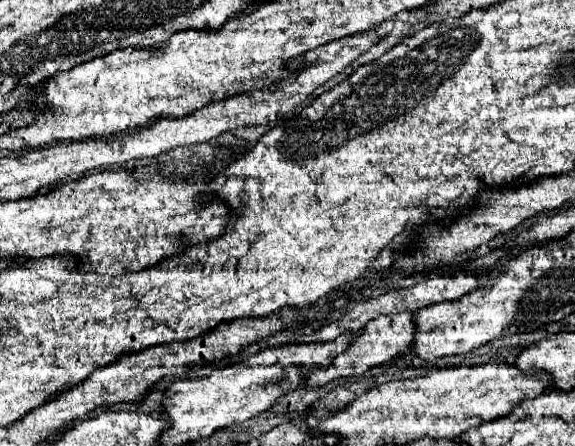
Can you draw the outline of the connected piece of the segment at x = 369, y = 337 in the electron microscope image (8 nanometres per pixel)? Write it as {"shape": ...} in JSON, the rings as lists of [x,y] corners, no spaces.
{"shape":[[[404,311],[404,313],[380,315],[380,317],[372,319],[372,321],[364,327],[362,337],[354,339],[354,341],[348,345],[348,349],[342,351],[338,357],[334,357],[334,361],[332,361],[328,367],[310,373],[306,385],[310,385],[310,387],[322,387],[322,385],[326,385],[326,383],[330,383],[330,381],[334,381],[334,379],[340,379],[340,377],[362,375],[362,373],[366,373],[368,369],[376,367],[376,365],[384,365],[384,363],[392,361],[394,357],[404,355],[406,351],[410,351],[412,341],[414,341],[414,335],[416,335],[414,317],[416,317],[414,311]]]}

